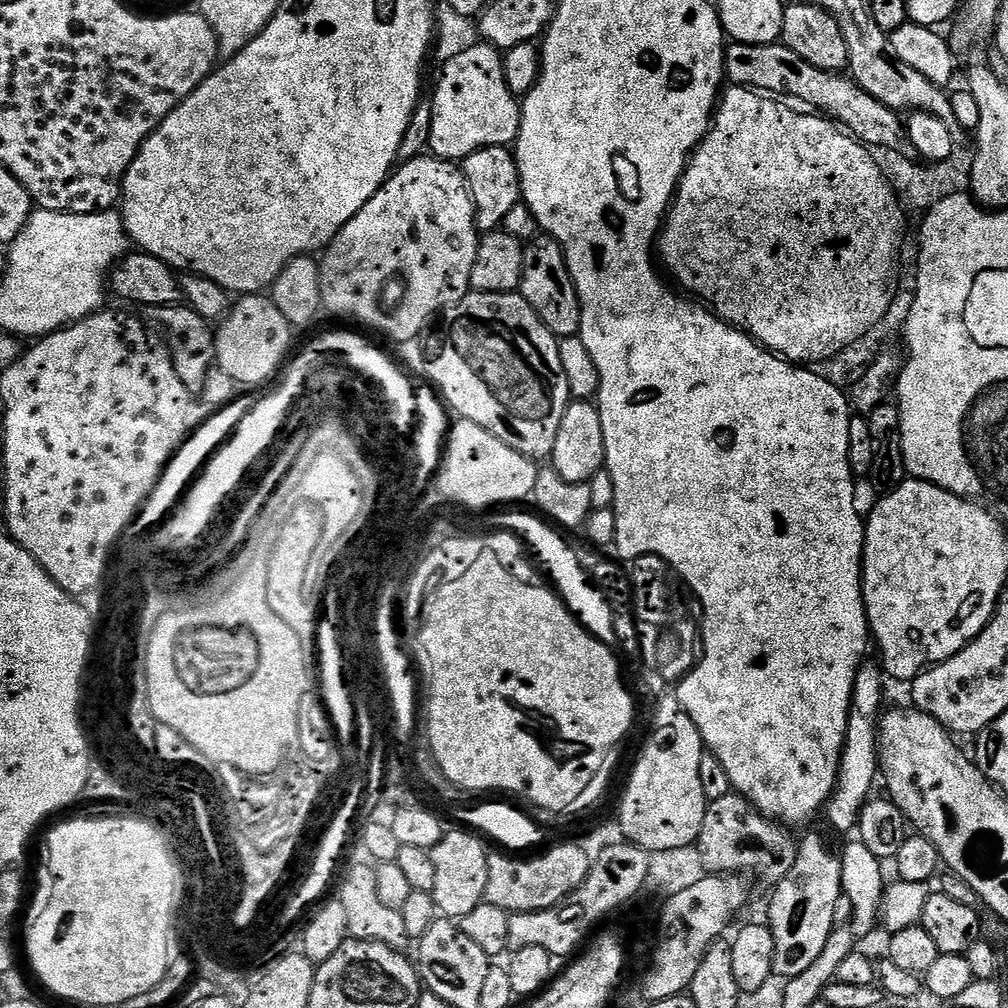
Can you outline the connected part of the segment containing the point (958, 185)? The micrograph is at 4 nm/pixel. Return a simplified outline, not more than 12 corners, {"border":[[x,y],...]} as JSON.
{"border":[[870,148],[905,209],[935,208],[972,182],[973,153],[921,162]]}

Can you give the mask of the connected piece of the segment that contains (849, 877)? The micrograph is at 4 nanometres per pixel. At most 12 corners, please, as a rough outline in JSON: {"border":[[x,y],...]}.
{"border":[[863,842],[840,856],[852,928],[837,927],[799,977],[810,995],[836,980],[856,936],[878,928],[884,872]]}

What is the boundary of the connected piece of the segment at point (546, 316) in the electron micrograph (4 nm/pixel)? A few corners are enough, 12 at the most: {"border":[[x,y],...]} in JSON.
{"border":[[540,234],[524,249],[518,292],[556,337],[582,310],[562,246]]}

